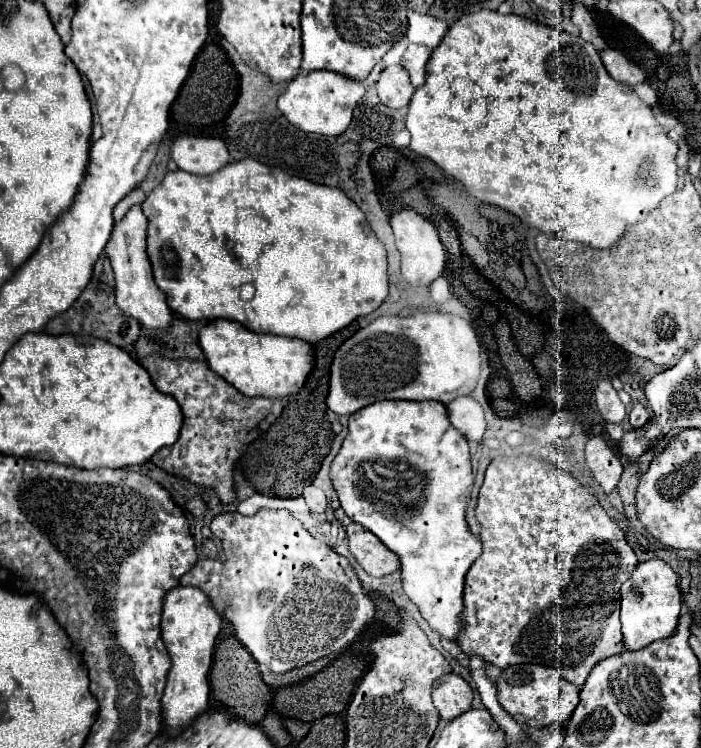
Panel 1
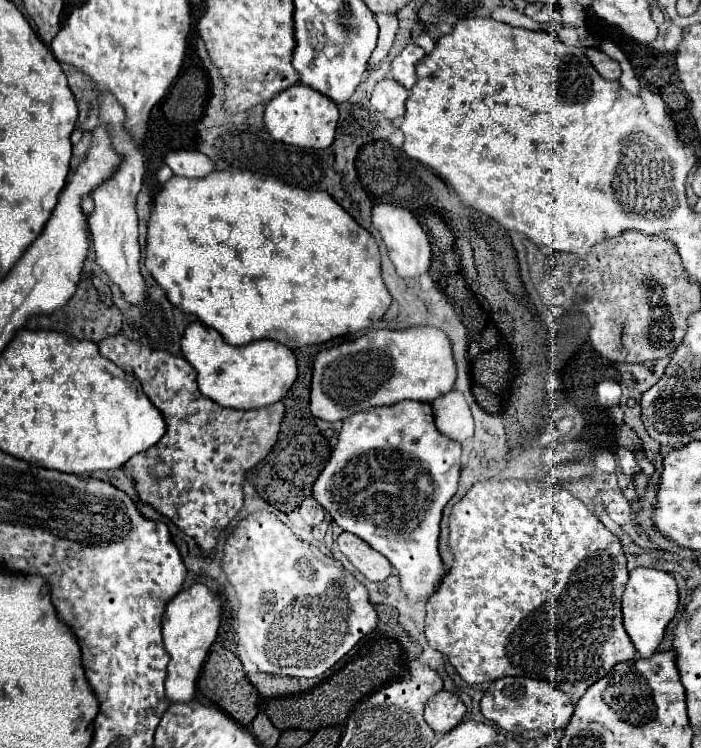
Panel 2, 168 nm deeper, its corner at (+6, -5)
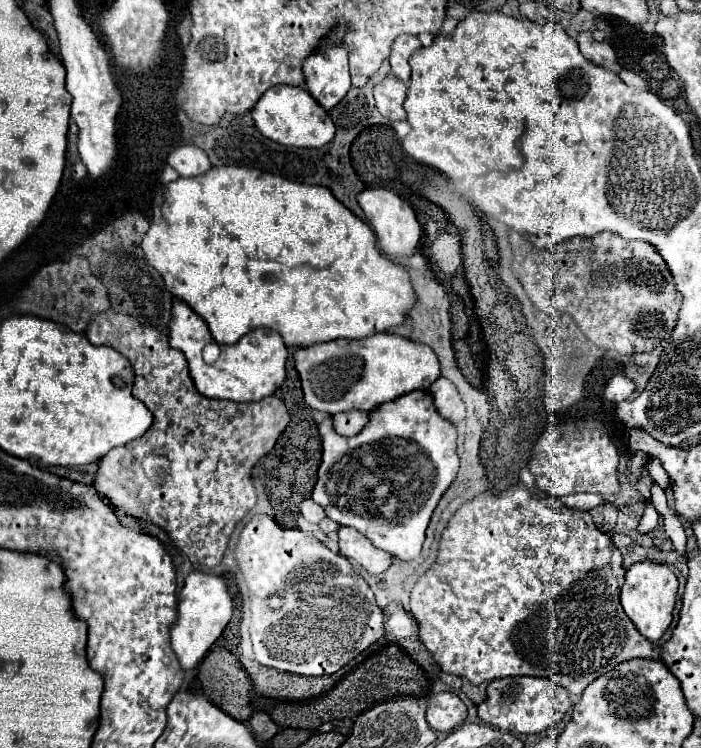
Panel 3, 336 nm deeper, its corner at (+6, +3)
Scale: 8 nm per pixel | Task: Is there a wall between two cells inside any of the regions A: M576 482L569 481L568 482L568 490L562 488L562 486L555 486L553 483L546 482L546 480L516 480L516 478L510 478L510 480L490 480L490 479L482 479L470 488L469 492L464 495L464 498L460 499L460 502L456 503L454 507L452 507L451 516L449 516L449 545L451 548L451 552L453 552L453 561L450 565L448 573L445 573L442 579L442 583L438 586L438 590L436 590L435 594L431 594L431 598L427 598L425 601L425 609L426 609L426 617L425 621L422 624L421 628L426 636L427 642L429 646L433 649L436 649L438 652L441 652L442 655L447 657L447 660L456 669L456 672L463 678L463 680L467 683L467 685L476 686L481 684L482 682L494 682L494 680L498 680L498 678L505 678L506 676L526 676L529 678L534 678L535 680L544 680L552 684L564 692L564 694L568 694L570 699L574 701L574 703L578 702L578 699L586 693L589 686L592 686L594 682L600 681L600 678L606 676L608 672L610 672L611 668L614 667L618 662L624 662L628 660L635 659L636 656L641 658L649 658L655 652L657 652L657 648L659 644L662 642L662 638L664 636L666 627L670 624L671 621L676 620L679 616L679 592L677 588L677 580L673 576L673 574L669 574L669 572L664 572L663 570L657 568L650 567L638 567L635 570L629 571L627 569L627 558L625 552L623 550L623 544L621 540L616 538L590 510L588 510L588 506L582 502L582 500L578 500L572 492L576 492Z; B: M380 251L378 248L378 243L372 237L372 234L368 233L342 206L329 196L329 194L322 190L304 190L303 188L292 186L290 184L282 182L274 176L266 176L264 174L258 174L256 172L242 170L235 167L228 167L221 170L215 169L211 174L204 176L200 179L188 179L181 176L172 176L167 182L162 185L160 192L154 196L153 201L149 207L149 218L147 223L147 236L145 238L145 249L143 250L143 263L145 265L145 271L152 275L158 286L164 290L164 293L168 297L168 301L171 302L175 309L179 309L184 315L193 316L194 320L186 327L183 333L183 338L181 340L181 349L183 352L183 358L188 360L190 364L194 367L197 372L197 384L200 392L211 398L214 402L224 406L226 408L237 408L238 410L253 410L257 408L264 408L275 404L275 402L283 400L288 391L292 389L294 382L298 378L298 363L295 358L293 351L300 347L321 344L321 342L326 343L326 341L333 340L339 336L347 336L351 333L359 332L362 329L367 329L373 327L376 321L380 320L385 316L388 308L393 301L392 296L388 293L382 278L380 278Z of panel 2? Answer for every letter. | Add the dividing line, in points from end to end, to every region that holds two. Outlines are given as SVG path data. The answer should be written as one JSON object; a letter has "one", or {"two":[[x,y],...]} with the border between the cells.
{"A":{"two":[[629,571],[620,600],[620,610],[623,630],[637,655]]},"B":{"two":[[194,320],[213,327],[234,345],[267,338],[279,341],[293,350]]}}

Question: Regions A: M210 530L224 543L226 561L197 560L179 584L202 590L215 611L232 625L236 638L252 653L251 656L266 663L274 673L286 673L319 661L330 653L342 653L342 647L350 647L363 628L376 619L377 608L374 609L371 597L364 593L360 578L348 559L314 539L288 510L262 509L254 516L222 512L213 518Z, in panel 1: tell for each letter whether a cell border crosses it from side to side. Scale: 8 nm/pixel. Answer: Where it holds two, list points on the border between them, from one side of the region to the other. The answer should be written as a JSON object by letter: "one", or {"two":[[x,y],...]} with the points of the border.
{"A":"one"}

